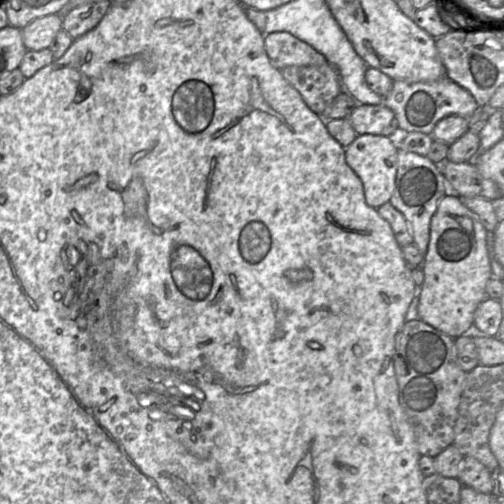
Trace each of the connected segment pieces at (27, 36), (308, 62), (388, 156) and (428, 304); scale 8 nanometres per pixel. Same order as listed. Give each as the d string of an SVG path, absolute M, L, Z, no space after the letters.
M50 14L33 20L22 29L27 50L49 48L57 33L62 29L63 18L59 14Z
M289 32L264 35L264 45L271 64L280 70L288 66L320 66L329 63L323 54Z
M362 134L345 148L345 160L348 166L360 178L363 184L366 203L378 209L390 199L395 191L398 167L398 144L391 136Z
M455 193L441 198L430 222L430 240L422 269L424 283L419 289L419 319L456 339L470 335L474 314L487 297L486 285L492 278L487 250L487 231Z

